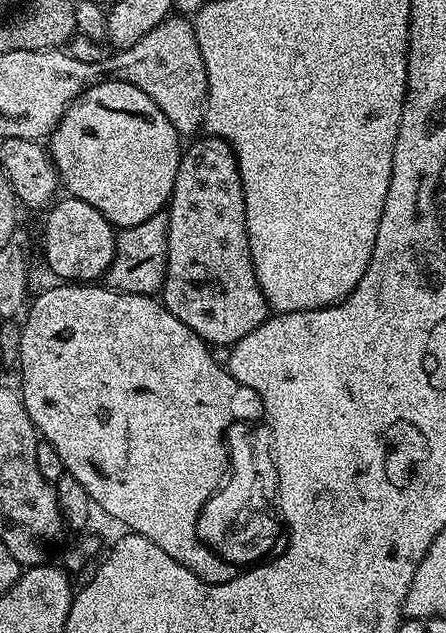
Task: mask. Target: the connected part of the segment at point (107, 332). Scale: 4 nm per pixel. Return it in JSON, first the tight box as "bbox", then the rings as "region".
{"bbox":[18,283,237,585],"region":[[[55,283],[52,289],[47,289],[44,293],[34,294],[33,300],[26,306],[25,316],[21,321],[21,347],[19,348],[19,364],[18,368],[23,369],[23,389],[21,388],[21,396],[25,403],[25,411],[29,411],[29,419],[35,425],[35,428],[42,440],[49,442],[53,447],[57,447],[57,455],[61,455],[61,463],[66,473],[73,475],[73,479],[77,479],[77,483],[81,483],[81,487],[85,487],[85,491],[89,491],[92,502],[96,506],[99,505],[112,517],[115,521],[120,521],[132,533],[140,533],[142,537],[148,537],[153,543],[157,543],[157,547],[161,547],[161,551],[165,551],[165,555],[169,555],[169,559],[177,559],[177,563],[181,567],[185,567],[189,571],[193,571],[193,575],[197,575],[197,579],[201,579],[210,585],[216,584],[215,565],[217,566],[217,558],[213,550],[204,545],[202,539],[195,534],[197,527],[197,519],[199,512],[203,510],[203,504],[211,499],[215,494],[215,490],[223,484],[225,474],[229,469],[229,458],[227,456],[227,442],[225,440],[225,430],[231,426],[233,414],[231,408],[235,405],[235,389],[237,383],[227,372],[222,364],[214,361],[214,355],[206,341],[202,341],[194,331],[189,327],[185,327],[185,323],[181,323],[181,319],[177,319],[177,315],[173,315],[163,306],[162,300],[156,299],[154,296],[145,293],[119,293],[115,289],[108,289],[99,283]]]}

